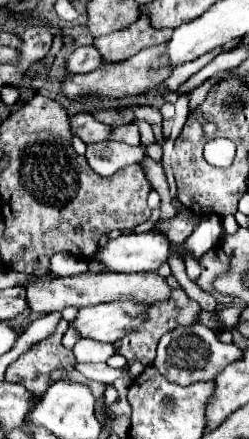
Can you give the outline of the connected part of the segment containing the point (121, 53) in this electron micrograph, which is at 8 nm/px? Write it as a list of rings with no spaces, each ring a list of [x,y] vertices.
[[[138,17],[126,31],[94,39],[94,47],[100,51],[104,63],[120,63],[146,47],[166,43],[166,39],[170,39],[170,29],[154,31],[146,19]]]

